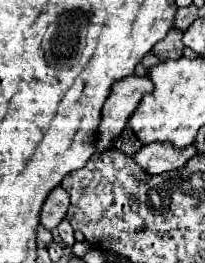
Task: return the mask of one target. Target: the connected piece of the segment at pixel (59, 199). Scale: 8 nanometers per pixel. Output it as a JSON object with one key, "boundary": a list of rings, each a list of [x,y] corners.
{"boundary":[[[57,186],[51,190],[51,194],[47,196],[43,208],[41,208],[41,226],[47,228],[47,230],[53,230],[57,228],[57,224],[65,218],[67,214],[67,208],[69,208],[69,194]]]}

